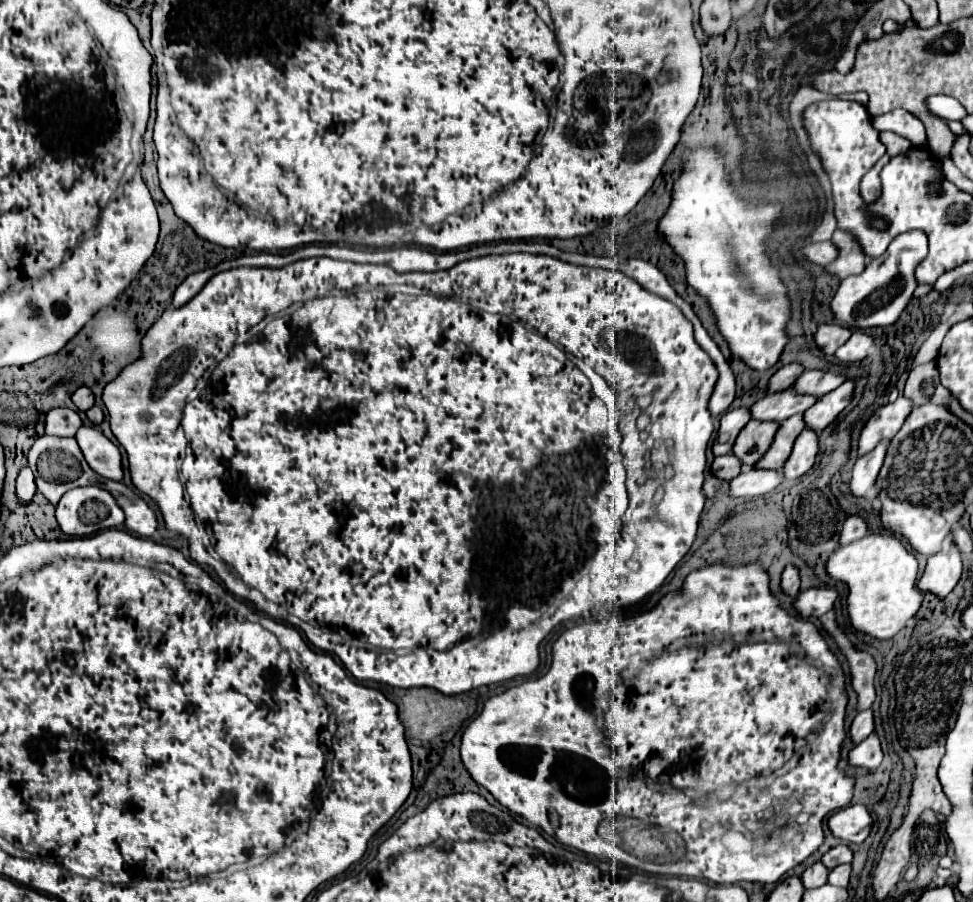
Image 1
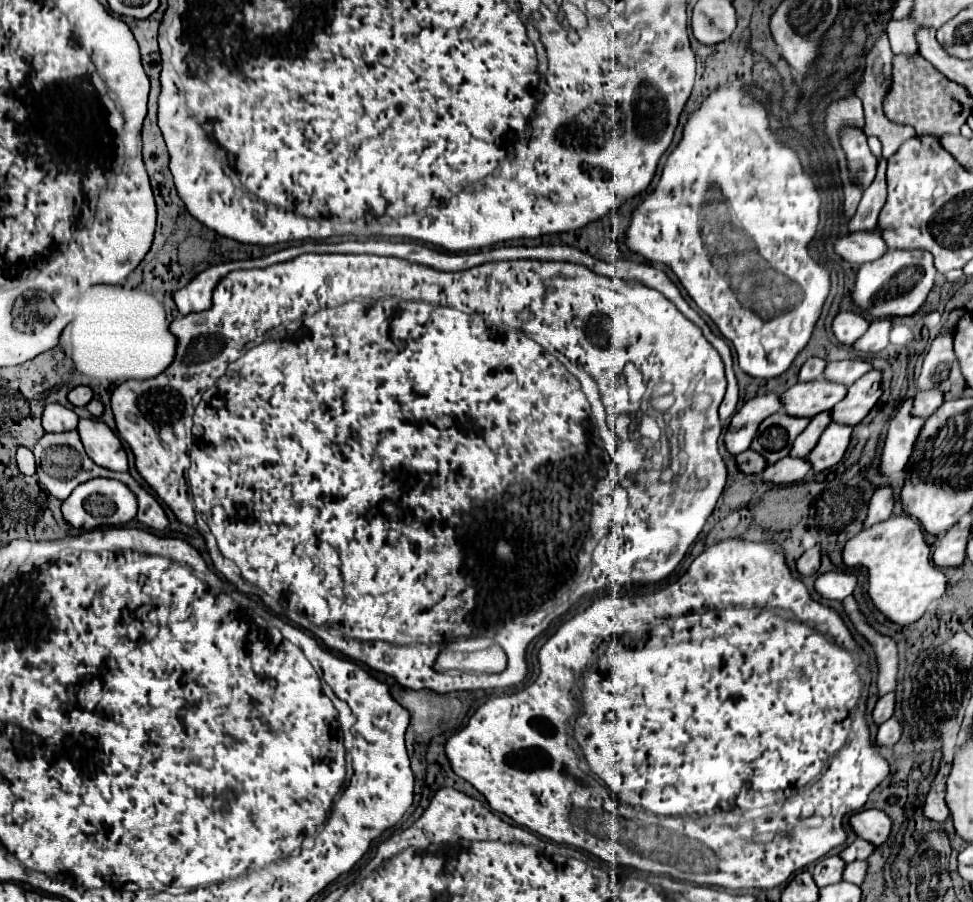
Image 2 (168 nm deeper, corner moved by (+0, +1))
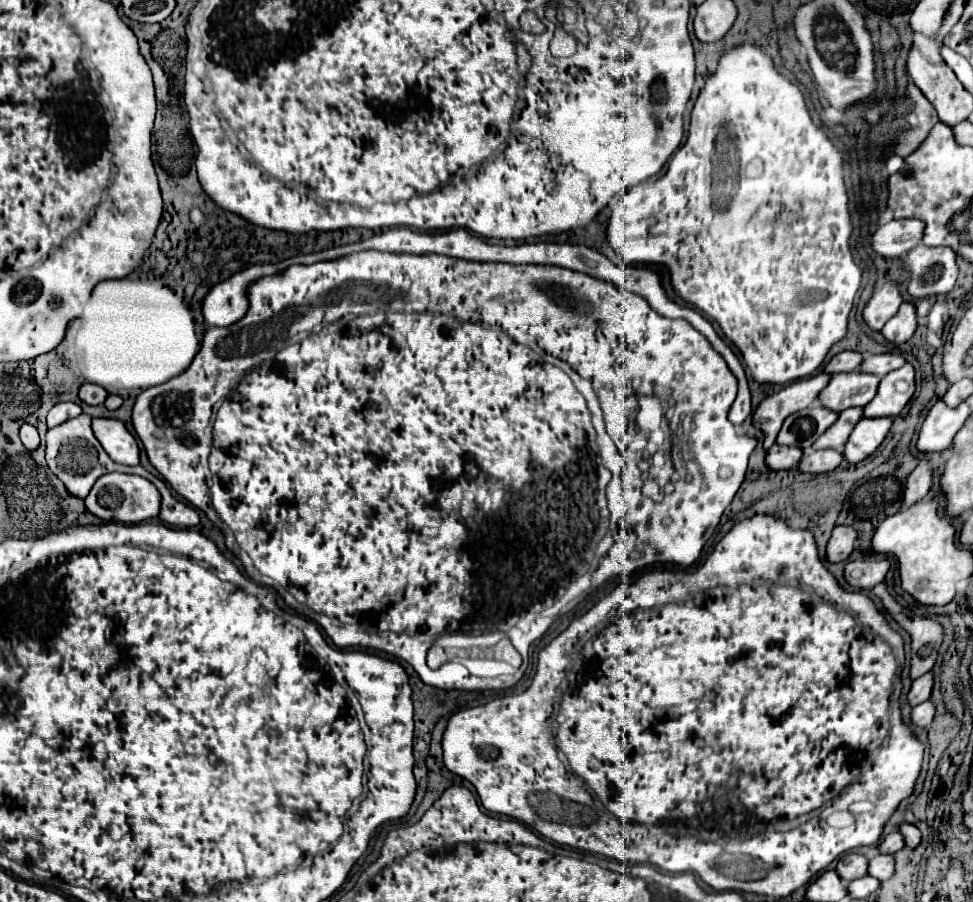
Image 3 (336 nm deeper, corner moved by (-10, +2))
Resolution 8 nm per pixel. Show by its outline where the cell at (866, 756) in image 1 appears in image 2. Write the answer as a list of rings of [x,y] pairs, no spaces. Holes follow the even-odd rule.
[[[890,718],[890,720],[886,720],[886,722],[878,728],[876,744],[878,744],[878,746],[888,746],[888,748],[892,748],[892,746],[898,742],[900,732],[902,732],[900,722],[898,722],[896,718]]]

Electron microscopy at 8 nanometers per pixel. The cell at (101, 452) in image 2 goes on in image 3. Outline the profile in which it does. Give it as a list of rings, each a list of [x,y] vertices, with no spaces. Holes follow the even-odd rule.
[[[94,419],[92,429],[104,451],[122,465],[138,465],[140,449],[132,433],[118,419]]]

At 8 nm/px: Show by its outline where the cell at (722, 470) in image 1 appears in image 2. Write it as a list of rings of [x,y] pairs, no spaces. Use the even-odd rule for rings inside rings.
[[[746,450],[736,456],[736,464],[738,464],[740,472],[744,472],[744,474],[760,474],[760,470],[764,470],[764,466],[766,466],[766,460],[758,452]]]

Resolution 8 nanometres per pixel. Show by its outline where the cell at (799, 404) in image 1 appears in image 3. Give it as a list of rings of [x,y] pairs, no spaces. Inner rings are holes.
[[[838,373],[832,377],[828,387],[820,393],[818,401],[826,409],[836,413],[848,407],[864,407],[876,395],[880,377],[870,373]]]

